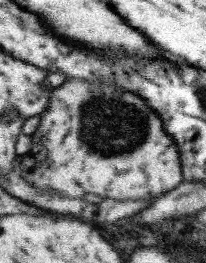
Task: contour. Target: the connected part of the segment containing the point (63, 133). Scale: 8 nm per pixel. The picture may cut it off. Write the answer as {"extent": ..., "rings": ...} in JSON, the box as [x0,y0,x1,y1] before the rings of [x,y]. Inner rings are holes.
{"extent":[18,79,182,200],"rings":[[[66,79],[58,87],[53,88],[48,98],[48,106],[39,113],[39,123],[34,131],[29,134],[31,146],[30,149],[22,154],[18,168],[20,177],[32,183],[37,190],[43,190],[49,194],[50,190],[60,192],[66,197],[84,198],[86,193],[99,196],[100,198],[112,198],[114,200],[136,200],[136,199],[155,199],[160,195],[166,194],[175,189],[175,186],[182,181],[182,172],[180,171],[180,159],[178,156],[178,147],[172,141],[172,137],[162,130],[162,120],[158,118],[156,111],[148,108],[146,101],[142,97],[118,87],[116,83],[106,83],[106,81],[84,81],[84,79]]]}

